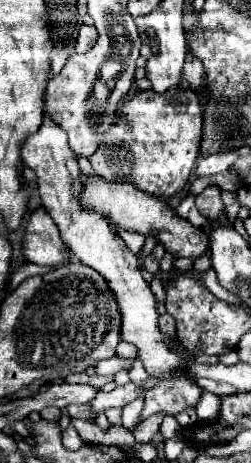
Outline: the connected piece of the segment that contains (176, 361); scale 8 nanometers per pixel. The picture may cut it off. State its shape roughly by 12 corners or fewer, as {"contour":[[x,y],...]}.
{"contour":[[47,114],[21,146],[73,256],[97,270],[157,384],[141,418],[197,406],[195,356],[157,326],[137,256],[79,202],[67,134]]}

